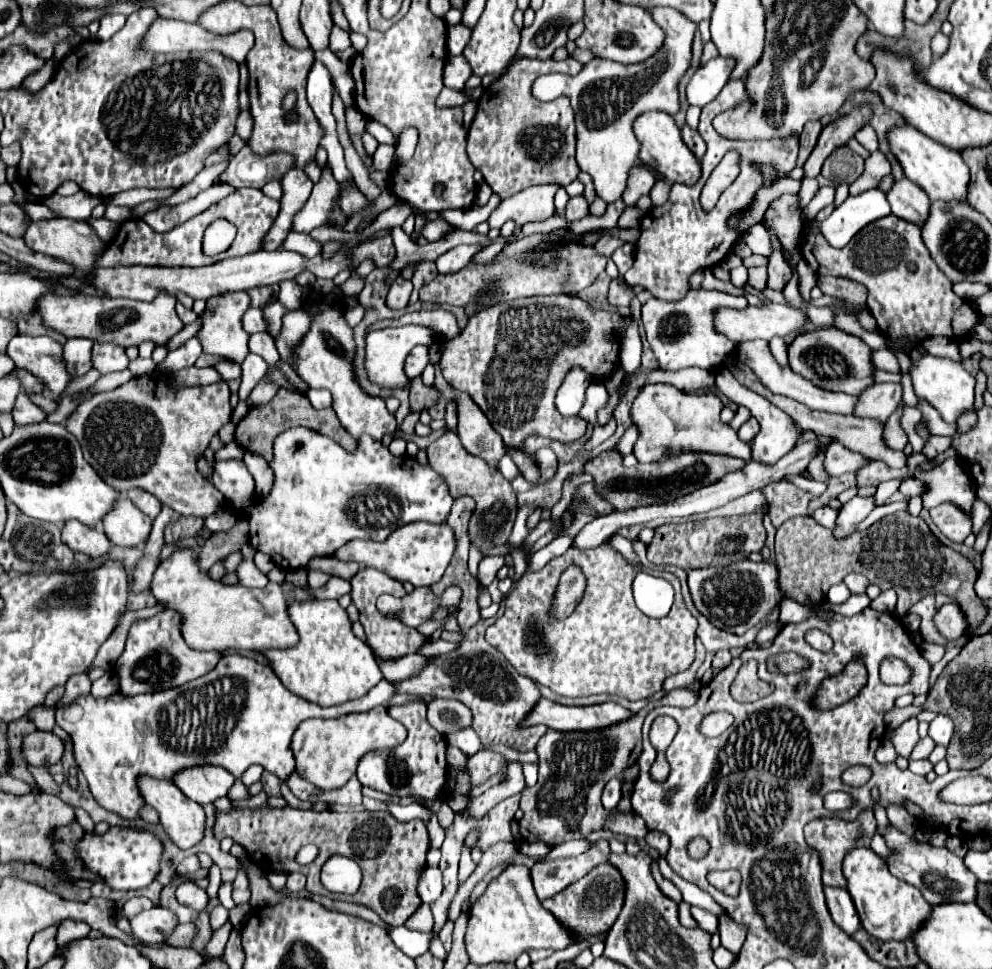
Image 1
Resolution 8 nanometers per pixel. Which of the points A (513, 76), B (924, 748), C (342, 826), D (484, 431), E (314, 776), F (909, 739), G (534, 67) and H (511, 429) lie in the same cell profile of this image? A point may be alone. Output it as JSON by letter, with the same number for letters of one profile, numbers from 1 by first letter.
{"A":1,"B":2,"C":3,"D":4,"E":5,"F":6,"G":1,"H":7}

